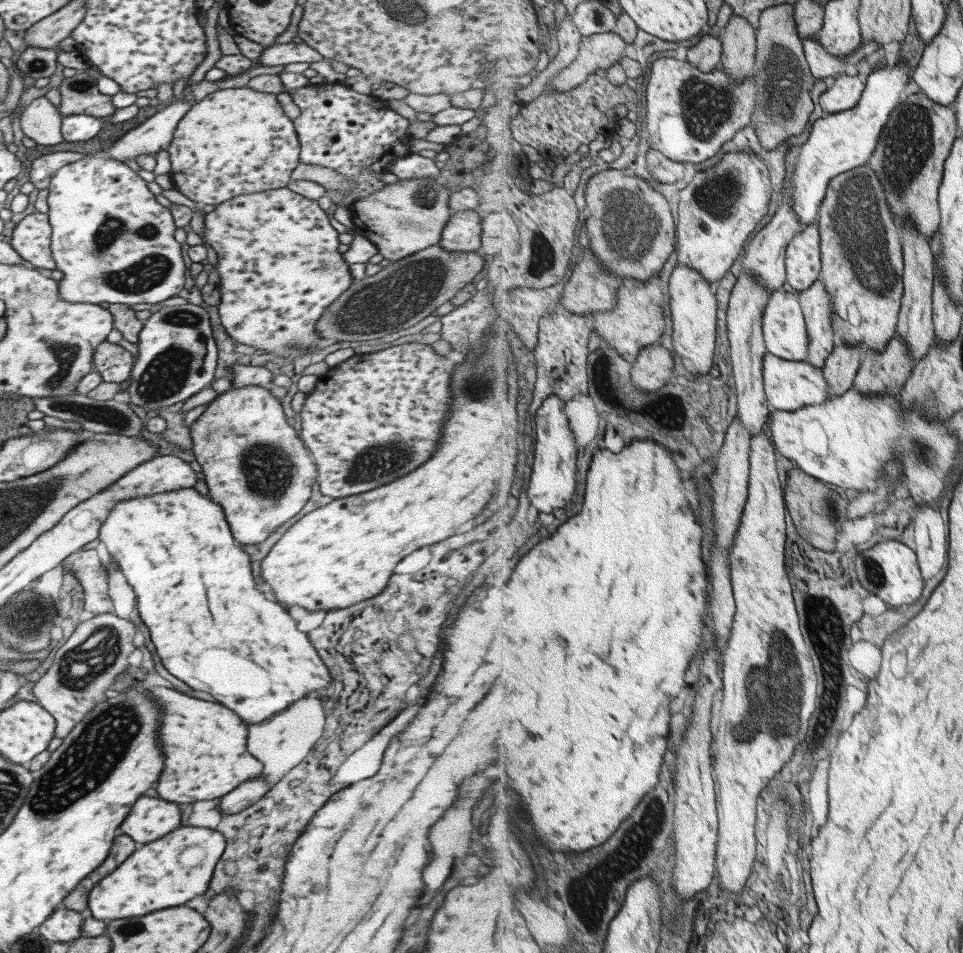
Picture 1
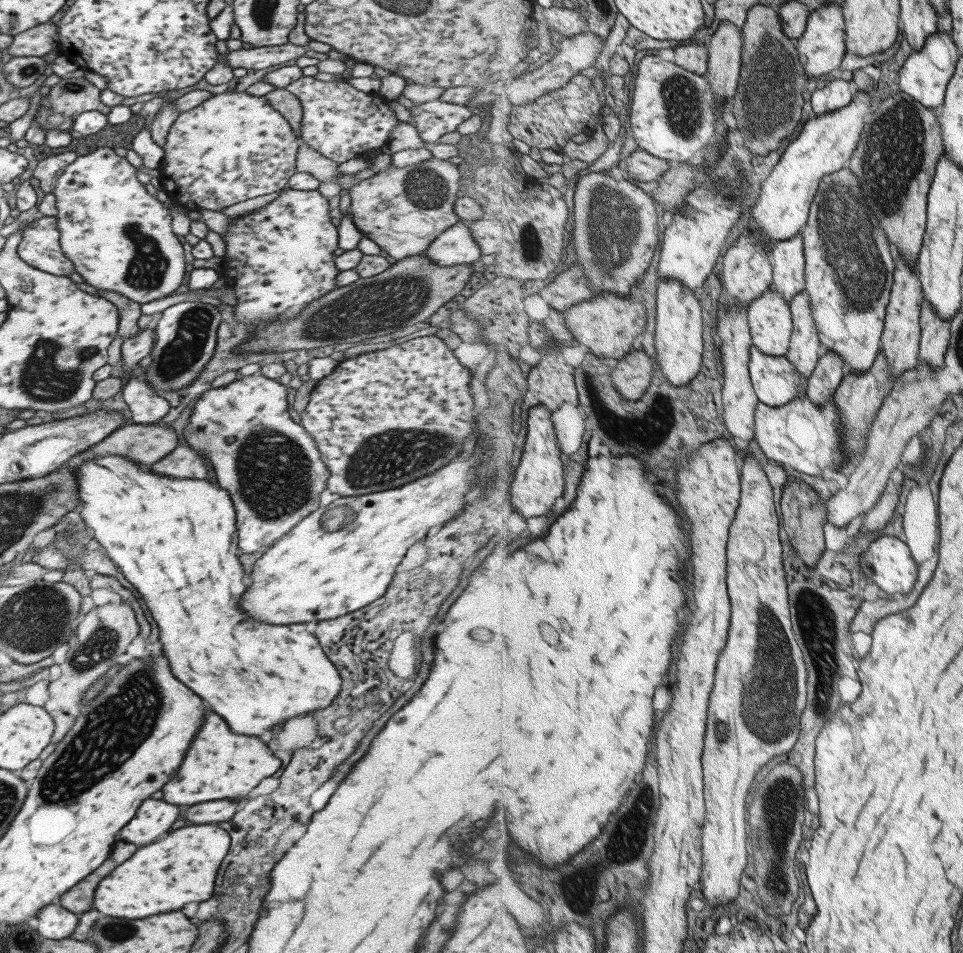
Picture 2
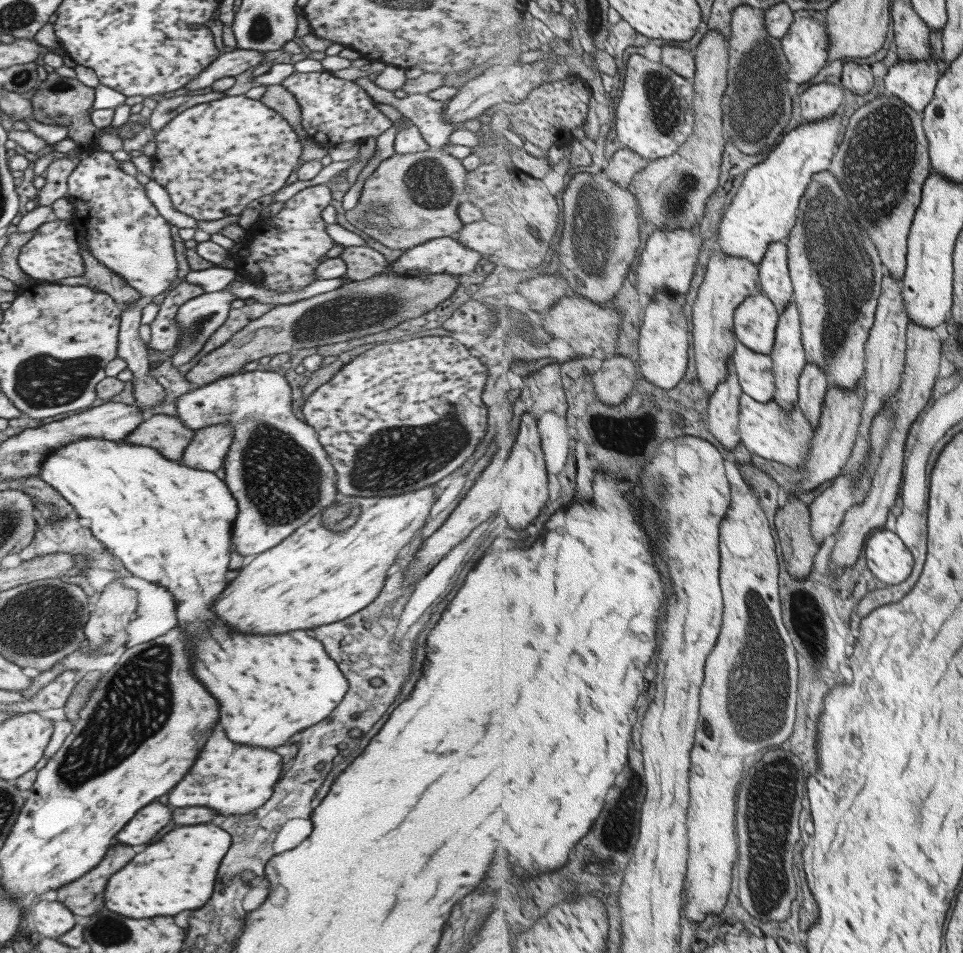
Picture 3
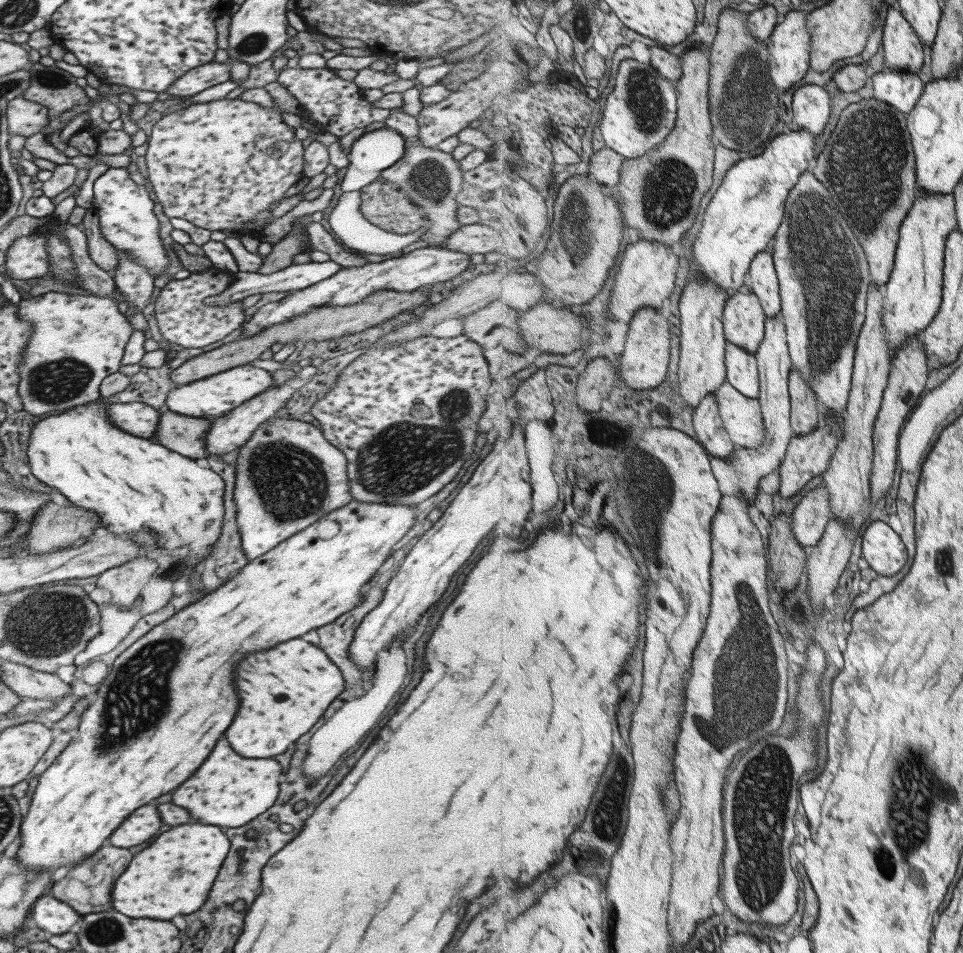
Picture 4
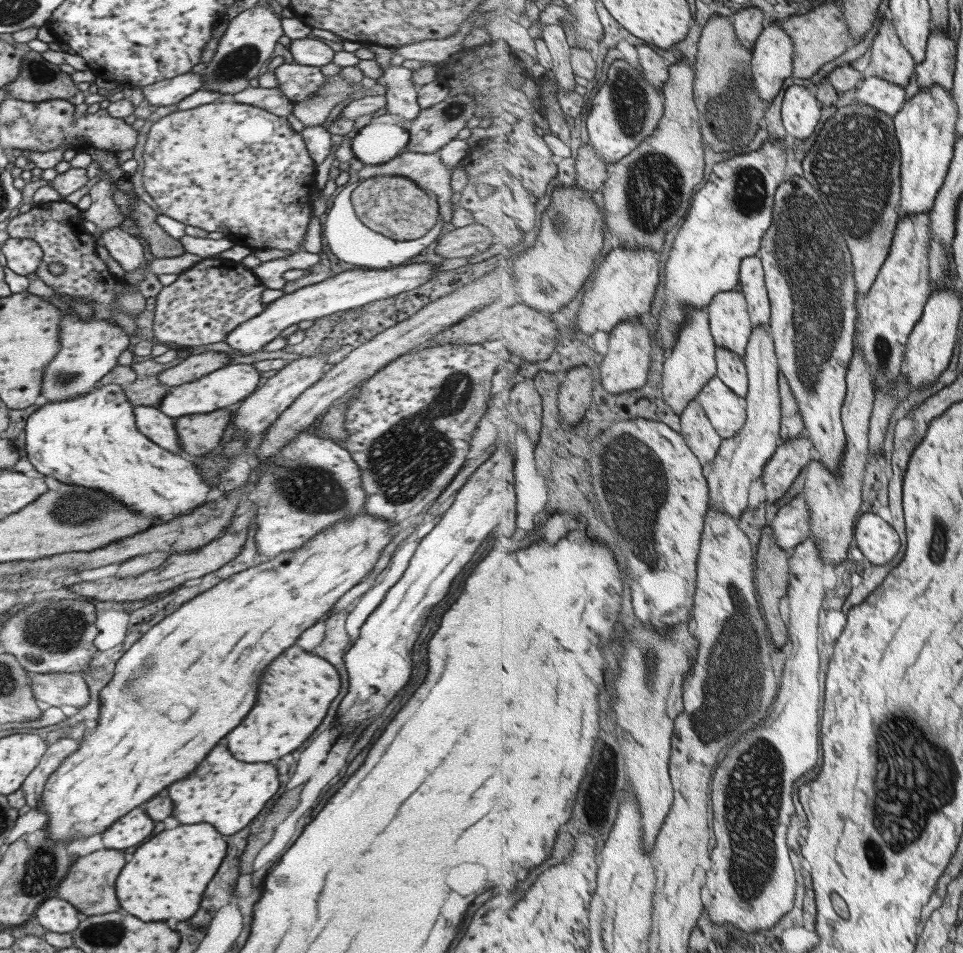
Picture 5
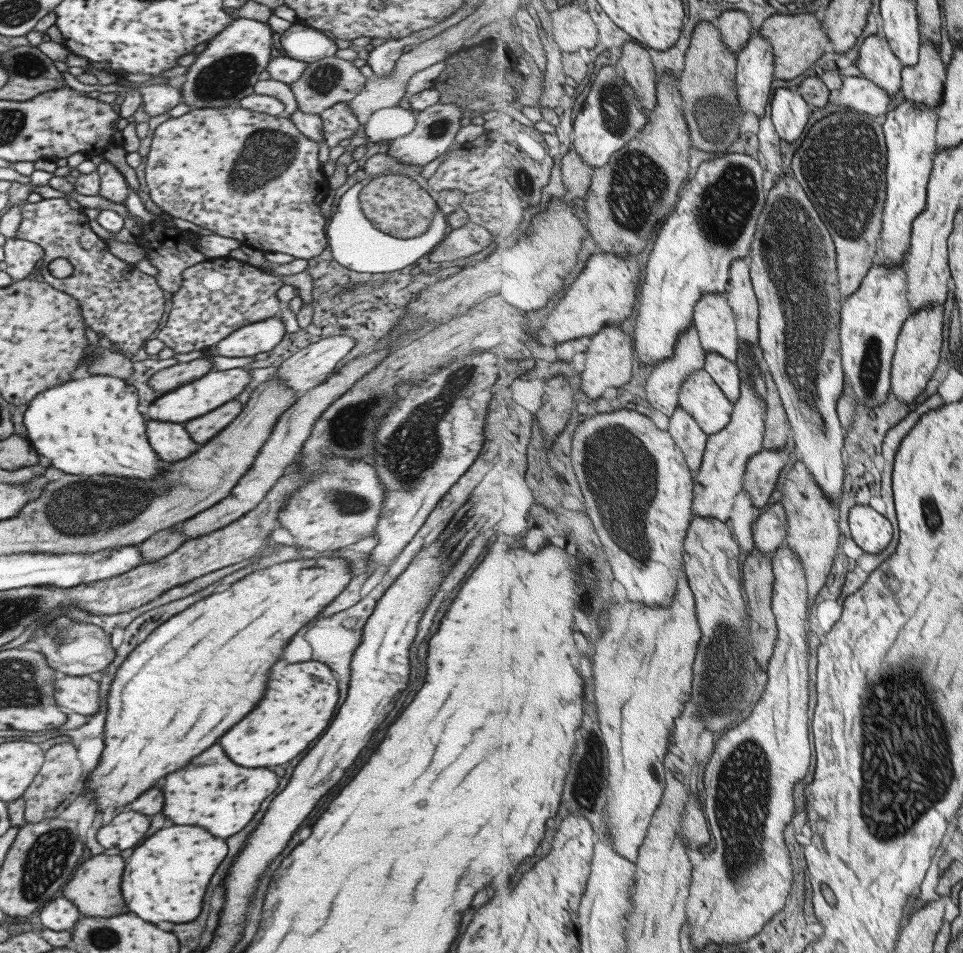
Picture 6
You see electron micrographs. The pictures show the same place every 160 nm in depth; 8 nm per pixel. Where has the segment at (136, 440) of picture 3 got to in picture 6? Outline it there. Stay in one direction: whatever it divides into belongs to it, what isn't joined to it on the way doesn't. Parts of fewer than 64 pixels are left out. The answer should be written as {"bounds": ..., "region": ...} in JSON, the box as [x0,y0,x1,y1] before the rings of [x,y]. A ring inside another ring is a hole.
{"bounds":[182,399,242,445],"region":[[[235,399],[222,404],[203,416],[188,420],[182,426],[193,442],[199,445],[206,443],[221,430],[225,429],[241,412],[242,406]]]}

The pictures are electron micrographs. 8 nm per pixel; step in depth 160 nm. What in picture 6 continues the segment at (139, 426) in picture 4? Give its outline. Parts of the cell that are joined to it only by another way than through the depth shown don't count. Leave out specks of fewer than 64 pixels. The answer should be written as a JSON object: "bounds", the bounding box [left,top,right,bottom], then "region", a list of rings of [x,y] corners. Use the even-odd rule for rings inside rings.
{"bounds":[145,422,200,463],"region":[[[146,422],[145,434],[153,452],[166,463],[186,459],[200,445],[193,442],[182,424]]]}

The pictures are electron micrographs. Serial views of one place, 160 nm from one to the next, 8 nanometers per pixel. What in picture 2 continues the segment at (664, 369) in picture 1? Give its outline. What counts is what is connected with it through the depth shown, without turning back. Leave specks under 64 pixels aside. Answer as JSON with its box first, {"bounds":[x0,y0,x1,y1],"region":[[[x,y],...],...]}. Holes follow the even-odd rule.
{"bounds":[612,350,658,400],"region":[[[642,350],[632,351],[612,372],[616,389],[625,398],[639,400],[647,388],[651,386],[655,371],[658,370],[656,360]]]}

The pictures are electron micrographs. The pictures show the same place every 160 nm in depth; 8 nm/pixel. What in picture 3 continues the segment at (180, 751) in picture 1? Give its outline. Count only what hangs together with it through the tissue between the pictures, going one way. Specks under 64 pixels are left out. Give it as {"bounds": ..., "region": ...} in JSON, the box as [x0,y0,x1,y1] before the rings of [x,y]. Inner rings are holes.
{"bounds":[167,724,281,816],"region":[[[217,724],[207,742],[201,746],[189,772],[173,786],[173,790],[169,790],[167,802],[175,808],[209,806],[209,810],[215,810],[221,816],[249,813],[271,796],[272,786],[281,772],[281,760],[271,749],[233,744],[225,738],[225,732]]]}

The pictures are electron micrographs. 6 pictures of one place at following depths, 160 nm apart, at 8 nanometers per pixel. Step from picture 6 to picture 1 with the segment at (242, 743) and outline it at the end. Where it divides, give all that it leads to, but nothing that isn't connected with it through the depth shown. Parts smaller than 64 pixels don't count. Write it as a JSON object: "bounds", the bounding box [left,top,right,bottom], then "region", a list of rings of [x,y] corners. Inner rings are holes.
{"bounds":[96,487,331,726],"region":[[[189,487],[160,492],[159,494],[125,498],[120,502],[116,502],[107,518],[104,518],[96,538],[106,546],[107,553],[117,564],[125,577],[126,583],[135,593],[138,614],[145,627],[149,630],[151,643],[153,643],[153,648],[155,648],[159,659],[161,659],[161,664],[165,670],[171,676],[178,678],[181,682],[185,682],[189,688],[213,696],[213,700],[217,700],[225,708],[233,710],[249,726],[255,726],[261,720],[277,714],[277,710],[283,710],[289,704],[299,700],[301,696],[307,696],[307,692],[321,690],[321,688],[325,688],[329,684],[331,678],[327,674],[327,668],[317,658],[313,646],[307,644],[305,634],[295,630],[295,622],[285,614],[285,610],[277,604],[277,601],[268,600],[263,592],[255,589],[256,582],[253,580],[250,558],[230,534],[230,528],[225,522],[225,515],[221,507],[216,502],[213,502],[208,495],[199,495],[193,487]]]}

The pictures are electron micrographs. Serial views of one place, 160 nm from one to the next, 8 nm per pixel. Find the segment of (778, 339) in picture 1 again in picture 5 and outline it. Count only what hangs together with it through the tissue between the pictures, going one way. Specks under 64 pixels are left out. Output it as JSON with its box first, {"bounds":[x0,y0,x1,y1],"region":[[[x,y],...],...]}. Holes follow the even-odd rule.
{"bounds":[707,290,755,357],"region":[[[736,290],[720,293],[707,310],[710,312],[710,325],[717,346],[728,348],[744,357],[755,332],[744,292]]]}

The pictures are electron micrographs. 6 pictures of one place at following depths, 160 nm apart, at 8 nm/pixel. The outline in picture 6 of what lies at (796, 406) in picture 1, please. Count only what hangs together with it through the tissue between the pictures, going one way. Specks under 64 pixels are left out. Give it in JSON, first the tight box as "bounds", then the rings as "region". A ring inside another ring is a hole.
{"bounds":[704,353,743,404],"region":[[[708,353],[708,360],[706,360],[704,369],[720,384],[733,404],[740,399],[743,379],[740,377],[738,363],[719,353]]]}

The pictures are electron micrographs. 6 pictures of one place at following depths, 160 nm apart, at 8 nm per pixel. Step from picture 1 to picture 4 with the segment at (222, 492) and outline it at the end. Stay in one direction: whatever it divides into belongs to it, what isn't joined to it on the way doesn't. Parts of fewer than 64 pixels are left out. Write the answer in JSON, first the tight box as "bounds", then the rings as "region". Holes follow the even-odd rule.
{"bounds":[165,364,352,561],"region":[[[250,364],[235,366],[219,374],[202,378],[170,390],[165,399],[166,410],[191,418],[216,419],[233,410],[242,402],[271,388],[273,379],[270,372],[253,367]],[[271,418],[268,425],[257,428],[257,430],[251,433],[249,438],[247,438],[247,440],[240,447],[238,447],[234,469],[235,478],[232,495],[236,512],[236,532],[238,532],[240,538],[242,551],[249,561],[251,561],[252,558],[260,557],[261,554],[271,550],[271,548],[277,546],[279,542],[293,536],[296,532],[303,530],[303,528],[309,526],[309,524],[315,522],[317,519],[323,518],[324,514],[327,514],[328,512],[335,510],[337,507],[343,506],[344,504],[352,501],[352,496],[349,492],[348,478],[346,475],[345,455],[340,450],[337,450],[332,444],[329,444],[329,442],[323,438],[320,430],[314,428],[311,424],[307,424],[307,422],[295,419]]]}

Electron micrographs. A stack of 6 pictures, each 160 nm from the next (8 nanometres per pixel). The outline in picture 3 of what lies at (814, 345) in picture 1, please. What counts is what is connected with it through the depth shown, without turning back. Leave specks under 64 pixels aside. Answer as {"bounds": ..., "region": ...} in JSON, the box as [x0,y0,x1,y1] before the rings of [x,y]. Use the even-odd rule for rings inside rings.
{"bounds":[769,300,809,409],"region":[[[794,300],[780,315],[780,324],[778,324],[776,331],[776,346],[769,355],[773,357],[774,371],[776,372],[776,398],[774,400],[784,409],[797,408],[797,402],[800,399],[800,378],[809,363],[809,358],[804,347],[804,330],[802,329],[800,308]]]}

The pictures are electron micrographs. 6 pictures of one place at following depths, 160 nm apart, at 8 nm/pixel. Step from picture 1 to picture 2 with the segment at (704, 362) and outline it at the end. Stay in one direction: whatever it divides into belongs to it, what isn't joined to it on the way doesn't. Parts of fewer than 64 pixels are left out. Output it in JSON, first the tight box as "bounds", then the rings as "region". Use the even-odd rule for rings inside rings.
{"bounds":[655,279,703,386],"region":[[[662,279],[656,291],[655,350],[658,370],[674,384],[687,386],[703,366],[703,306],[698,293],[681,281]]]}

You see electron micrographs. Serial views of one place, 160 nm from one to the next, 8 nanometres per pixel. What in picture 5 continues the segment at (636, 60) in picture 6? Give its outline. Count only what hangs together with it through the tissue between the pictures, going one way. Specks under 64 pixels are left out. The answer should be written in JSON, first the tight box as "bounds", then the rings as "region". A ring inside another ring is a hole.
{"bounds":[635,45,670,90],"region":[[[652,45],[635,46],[638,53],[639,65],[637,68],[653,83],[659,90],[662,90],[664,84],[670,77],[670,62],[665,54],[659,54],[659,50]]]}

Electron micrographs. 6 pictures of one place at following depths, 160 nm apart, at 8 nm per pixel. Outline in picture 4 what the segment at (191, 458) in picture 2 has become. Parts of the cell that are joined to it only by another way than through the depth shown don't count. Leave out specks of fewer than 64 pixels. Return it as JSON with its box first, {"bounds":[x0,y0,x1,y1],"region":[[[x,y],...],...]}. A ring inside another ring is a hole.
{"bounds":[204,364,315,456],"region":[[[310,364],[301,367],[301,370],[296,373],[293,379],[286,380],[277,387],[272,386],[265,392],[242,402],[223,416],[212,419],[211,428],[207,430],[204,438],[204,449],[207,455],[213,456],[216,454],[217,456],[221,456],[221,454],[227,454],[227,452],[240,447],[257,428],[268,425],[269,420],[275,416],[275,412],[285,404],[285,401],[291,394],[298,388],[301,388],[306,383],[306,380],[309,380],[313,376],[315,368]]]}

